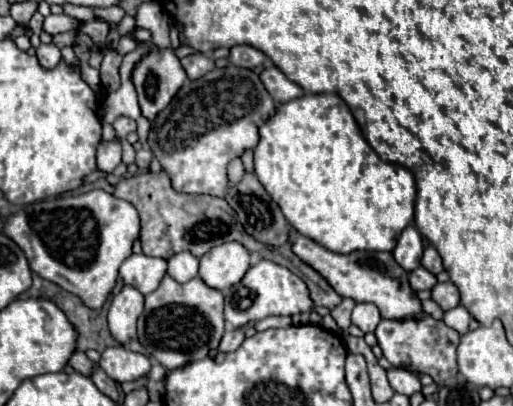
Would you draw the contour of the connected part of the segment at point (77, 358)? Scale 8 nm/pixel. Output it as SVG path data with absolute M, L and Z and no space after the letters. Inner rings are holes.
M76 350L76 352L72 354L72 358L68 360L68 366L72 366L76 372L80 372L80 374L84 374L84 376L90 376L90 372L92 372L92 368L94 368L94 362L90 362L84 352Z

